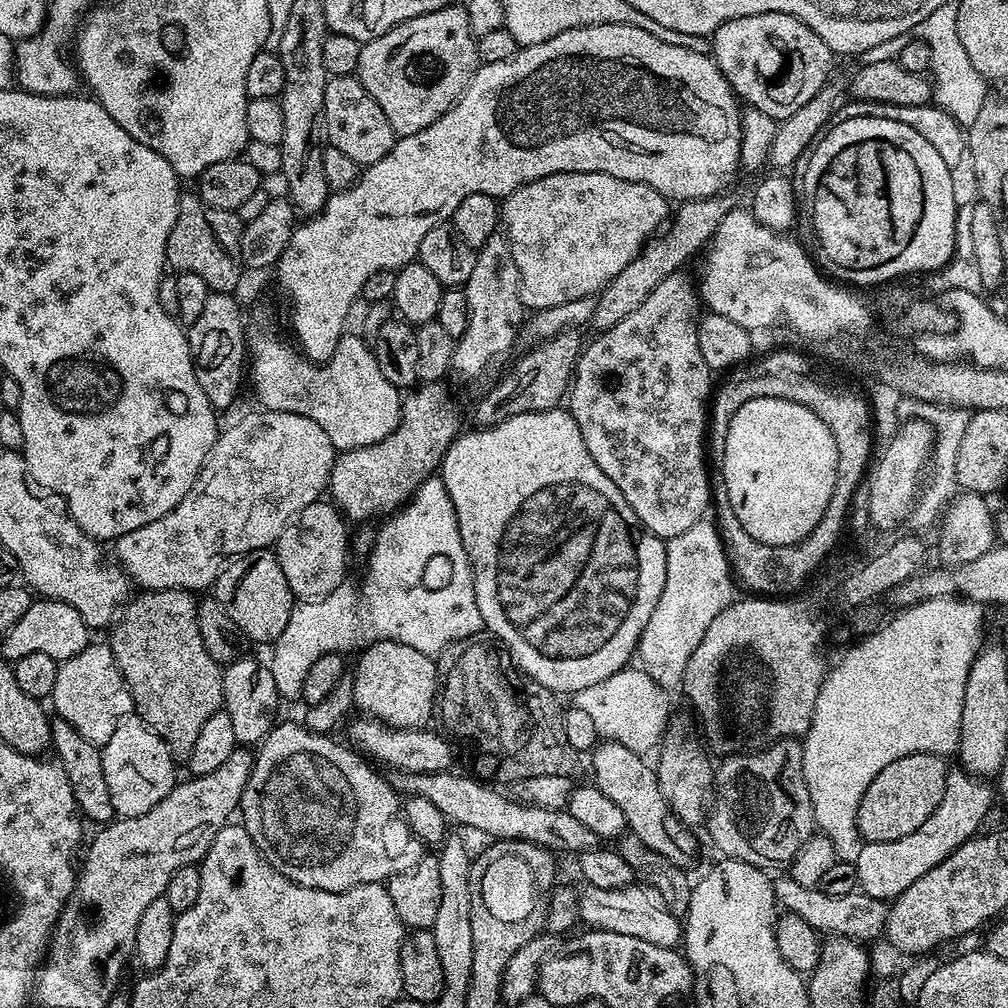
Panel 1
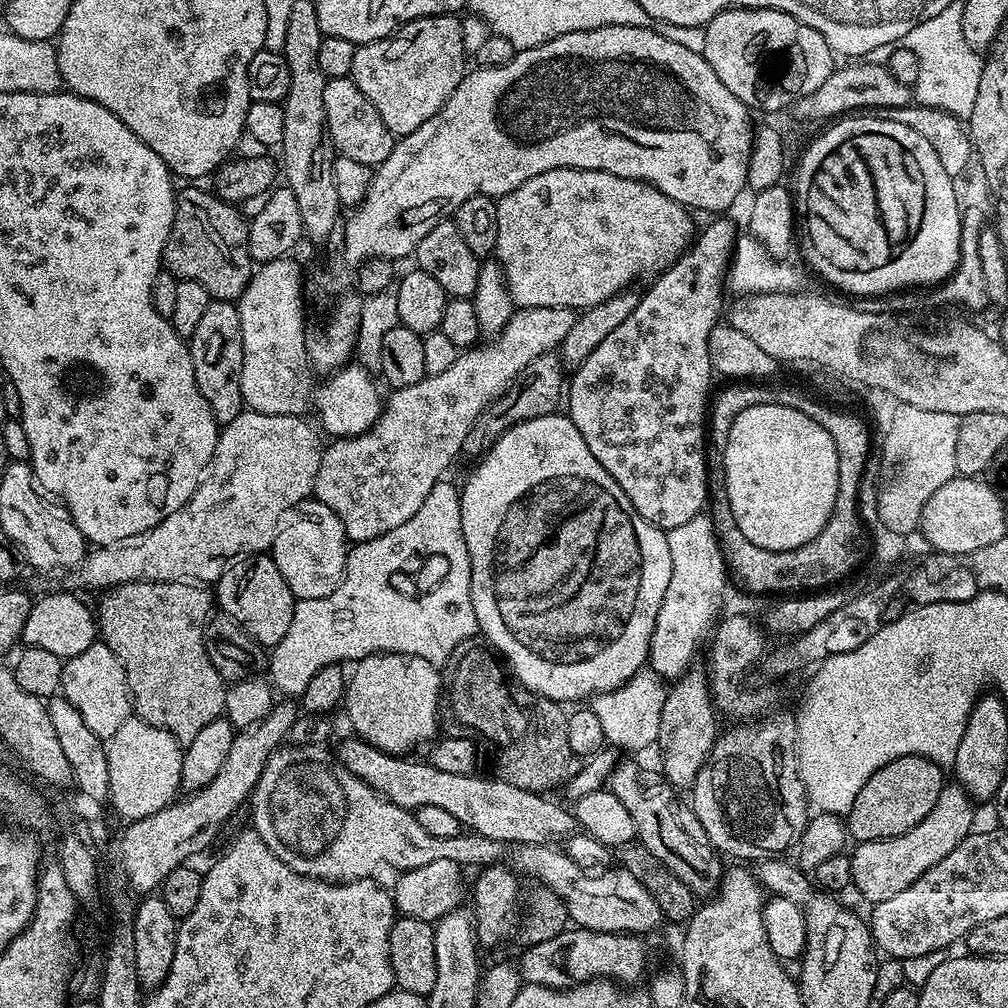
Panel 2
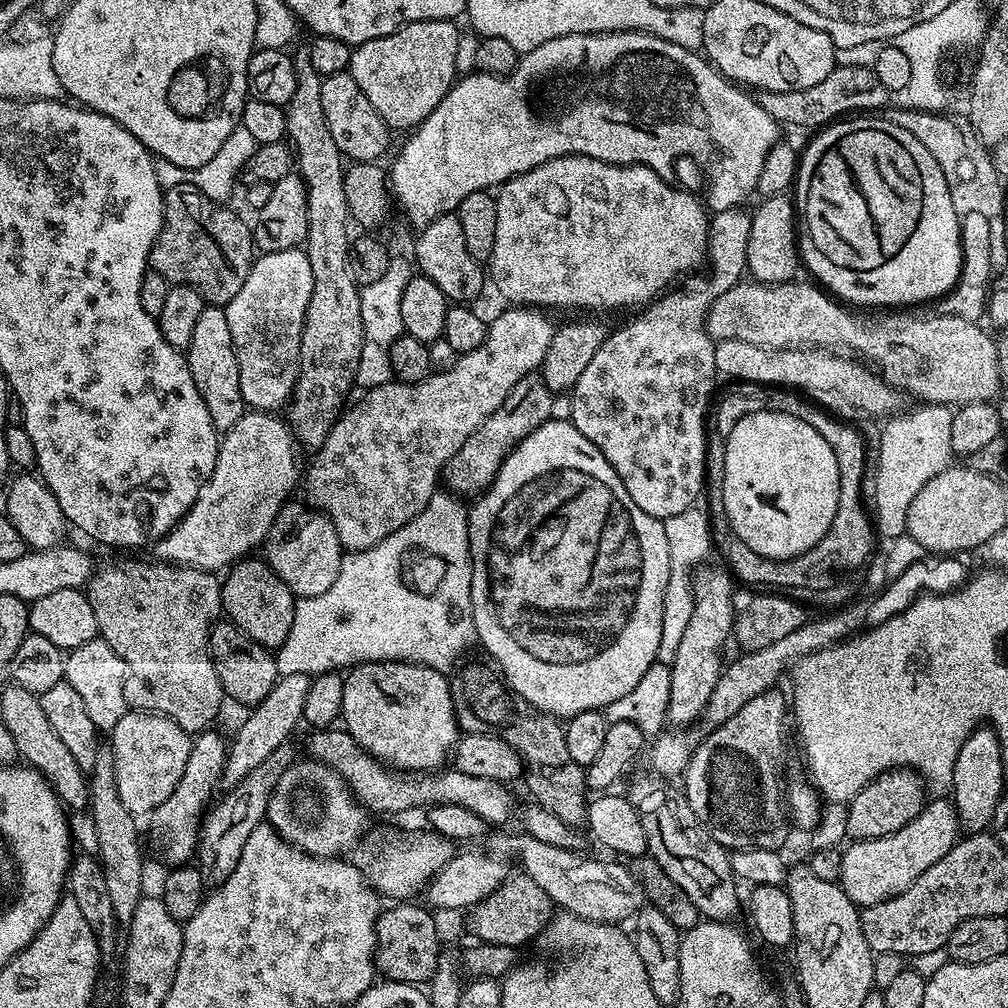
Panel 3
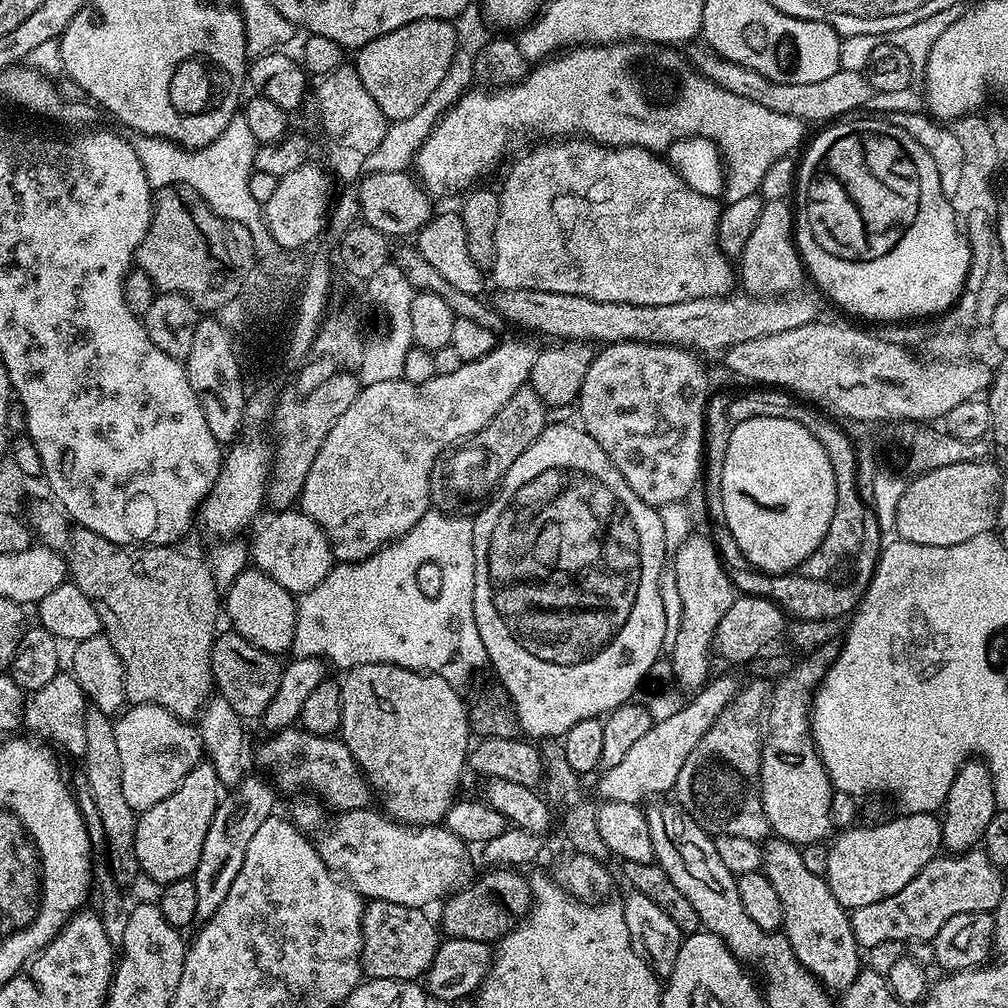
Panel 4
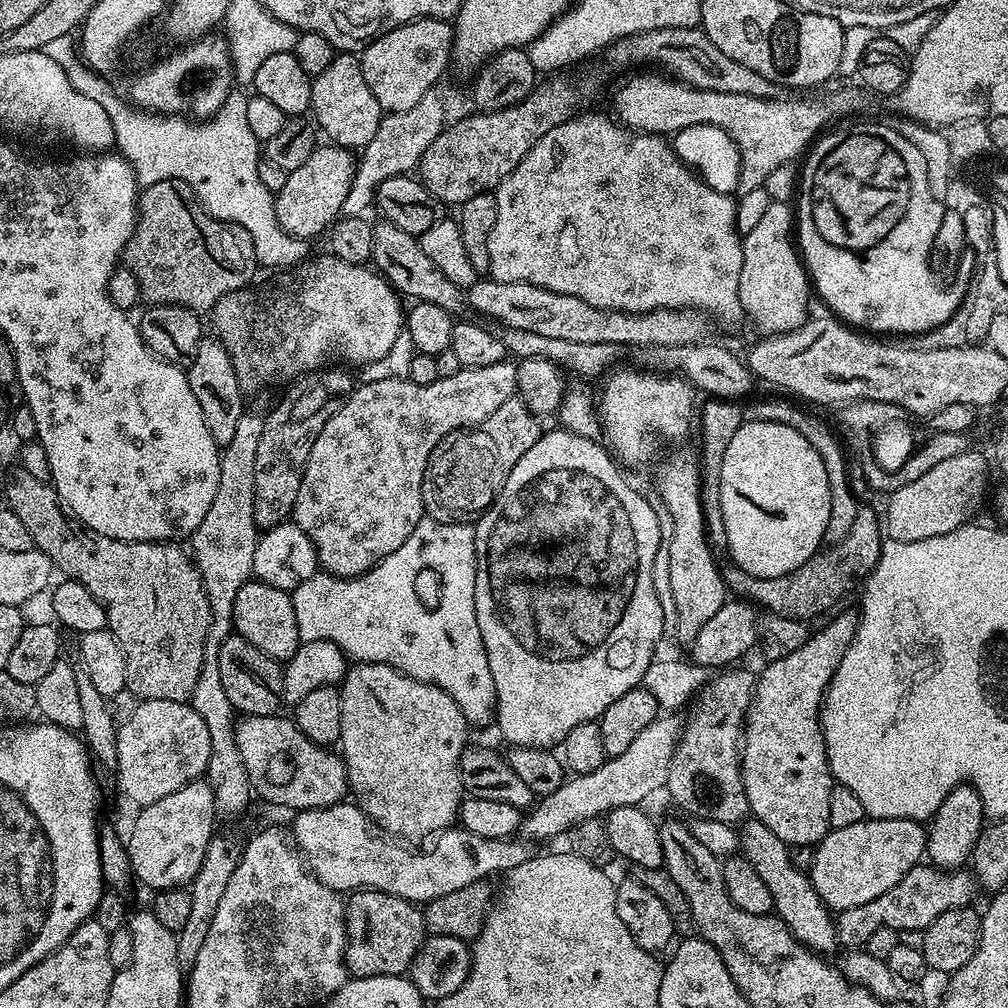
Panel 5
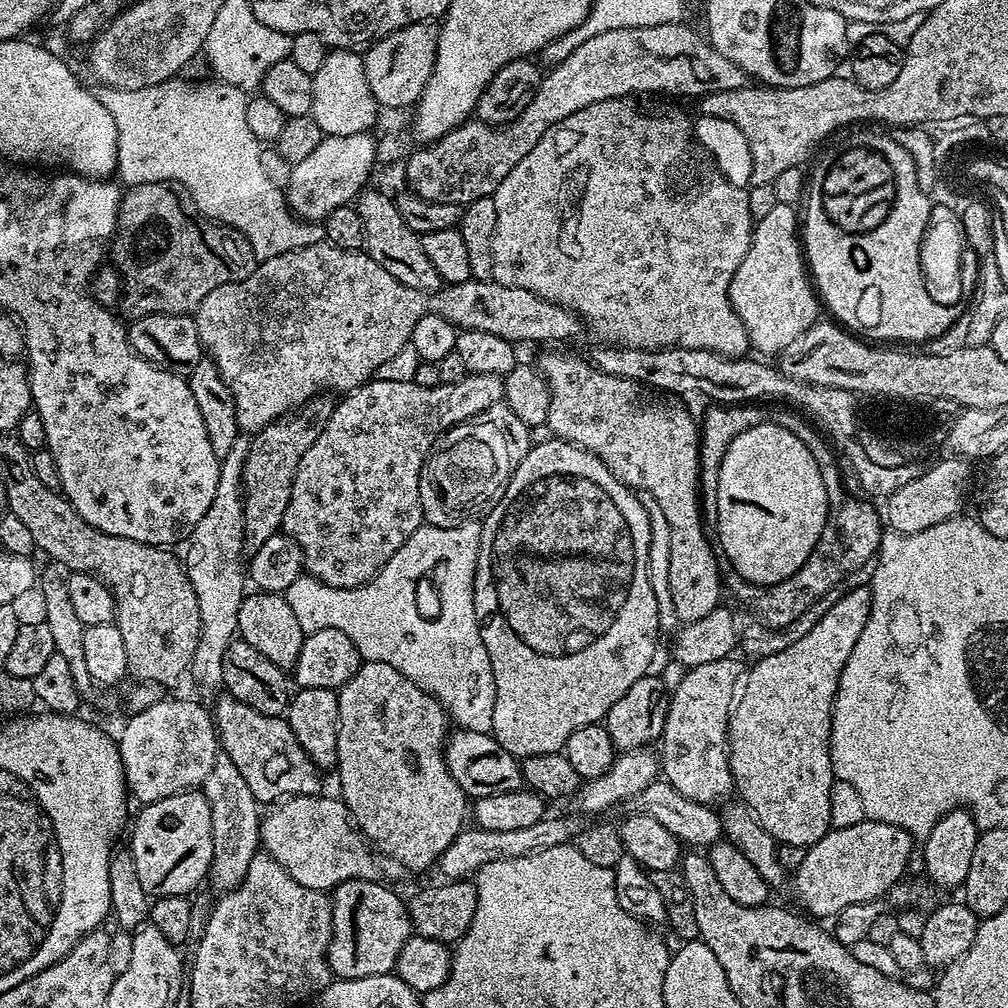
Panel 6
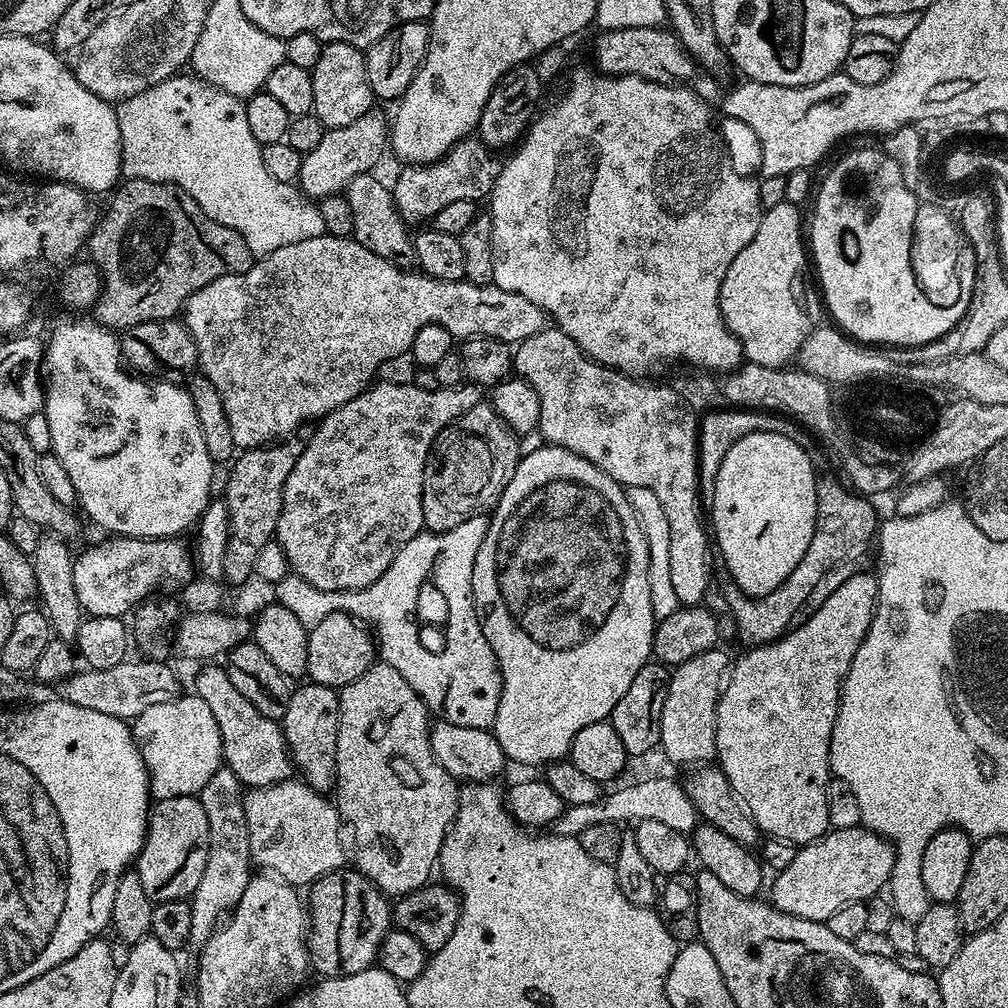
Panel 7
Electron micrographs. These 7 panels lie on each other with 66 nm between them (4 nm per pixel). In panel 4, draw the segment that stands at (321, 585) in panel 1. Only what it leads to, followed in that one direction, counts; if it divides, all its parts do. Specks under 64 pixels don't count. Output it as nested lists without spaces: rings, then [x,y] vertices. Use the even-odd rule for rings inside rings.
[[[291,508],[285,512],[275,513],[273,519],[268,521],[257,534],[254,542],[250,544],[250,556],[255,567],[278,582],[280,586],[284,586],[286,590],[290,590],[293,595],[301,596],[318,586],[330,569],[334,567],[334,557],[332,555],[332,547],[329,546],[329,540],[325,536],[325,532],[317,526],[317,524],[305,515],[299,509]]]

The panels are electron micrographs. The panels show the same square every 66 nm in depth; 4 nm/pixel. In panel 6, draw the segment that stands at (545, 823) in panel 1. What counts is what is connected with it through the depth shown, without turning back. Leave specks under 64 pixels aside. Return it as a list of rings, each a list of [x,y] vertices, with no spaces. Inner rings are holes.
[[[227,694],[217,695],[214,703],[219,747],[223,755],[238,766],[257,802],[268,806],[289,796],[315,796],[321,791],[321,769],[309,758],[308,752],[302,750],[284,716],[258,714],[254,706],[246,706],[246,702],[238,702],[238,698]]]

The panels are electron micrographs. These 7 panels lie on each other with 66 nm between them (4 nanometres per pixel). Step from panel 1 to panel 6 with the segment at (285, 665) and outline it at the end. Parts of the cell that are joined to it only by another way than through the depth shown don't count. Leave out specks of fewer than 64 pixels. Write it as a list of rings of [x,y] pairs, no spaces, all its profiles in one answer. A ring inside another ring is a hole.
[[[479,519],[466,520],[453,528],[443,528],[433,524],[421,523],[414,534],[382,566],[380,573],[373,580],[367,580],[357,588],[335,588],[326,586],[318,578],[301,574],[290,583],[282,595],[290,602],[290,610],[298,618],[298,626],[307,634],[333,628],[342,630],[358,650],[361,661],[377,660],[386,662],[398,670],[414,686],[426,690],[441,704],[453,721],[457,720],[460,728],[472,728],[475,732],[487,732],[494,722],[494,670],[490,666],[490,654],[482,642],[480,623],[474,610],[474,578],[480,549]],[[431,577],[436,581],[438,598],[442,598],[442,610],[433,620],[422,618],[418,614],[418,605],[414,603],[414,590],[418,581]]]

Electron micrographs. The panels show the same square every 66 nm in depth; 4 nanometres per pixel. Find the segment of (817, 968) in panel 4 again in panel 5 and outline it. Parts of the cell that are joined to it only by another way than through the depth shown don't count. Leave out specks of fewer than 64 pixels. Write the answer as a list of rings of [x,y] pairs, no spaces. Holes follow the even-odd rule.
[[[755,818],[743,821],[738,831],[744,859],[754,866],[754,870],[758,870],[762,882],[766,882],[775,915],[792,931],[796,941],[821,954],[829,954],[838,948],[833,913],[818,898],[818,890],[814,890],[809,873],[792,860],[792,848],[784,844],[770,826]]]

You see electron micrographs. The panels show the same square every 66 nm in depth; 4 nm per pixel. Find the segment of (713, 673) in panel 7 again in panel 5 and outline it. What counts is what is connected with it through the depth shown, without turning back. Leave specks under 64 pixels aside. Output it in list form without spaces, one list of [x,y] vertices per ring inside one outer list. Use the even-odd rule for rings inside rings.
[[[737,667],[735,670],[724,670],[719,674],[713,675],[712,680],[703,687],[699,693],[698,699],[695,701],[696,713],[686,720],[683,725],[683,736],[679,739],[679,744],[676,748],[676,753],[673,756],[673,761],[670,764],[669,780],[666,785],[666,792],[672,795],[672,800],[684,812],[689,812],[689,817],[699,818],[702,820],[713,820],[714,822],[722,822],[733,826],[739,825],[741,822],[749,819],[750,807],[748,805],[747,792],[744,789],[744,769],[742,767],[742,737],[746,732],[746,717],[748,710],[752,706],[752,698],[756,694],[756,682],[758,679],[757,673],[754,671],[747,672],[746,669]]]

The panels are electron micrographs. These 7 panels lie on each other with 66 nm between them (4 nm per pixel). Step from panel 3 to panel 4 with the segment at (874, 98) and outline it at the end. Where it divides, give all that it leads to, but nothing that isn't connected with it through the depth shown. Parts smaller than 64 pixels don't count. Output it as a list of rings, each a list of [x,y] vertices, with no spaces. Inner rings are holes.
[[[696,42],[688,50],[689,52],[686,52],[688,63],[697,72],[701,72],[707,80],[722,86],[722,90],[730,90],[730,94],[738,94],[738,98],[758,102],[758,106],[766,106],[766,110],[774,110],[774,114],[786,114],[805,122],[811,122],[811,120],[832,122],[837,118],[847,117],[855,113],[852,112],[855,108],[862,107],[871,96],[874,96],[874,89],[864,72],[841,70],[830,74],[830,78],[822,78],[822,82],[787,84],[786,82],[774,82],[758,74],[756,70],[750,70],[746,66],[730,62],[728,58],[722,58],[709,44]]]

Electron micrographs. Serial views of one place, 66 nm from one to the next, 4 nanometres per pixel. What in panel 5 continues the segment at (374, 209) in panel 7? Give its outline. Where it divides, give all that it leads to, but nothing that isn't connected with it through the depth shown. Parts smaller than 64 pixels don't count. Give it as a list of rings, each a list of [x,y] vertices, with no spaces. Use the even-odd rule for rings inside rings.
[[[382,220],[373,227],[374,250],[372,262],[377,271],[388,281],[399,295],[410,297],[410,300],[430,301],[436,306],[442,306],[454,318],[463,317],[470,308],[467,293],[458,288],[442,270],[438,270],[430,258],[423,253],[417,237],[406,234],[392,223]]]

